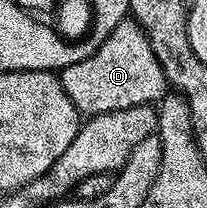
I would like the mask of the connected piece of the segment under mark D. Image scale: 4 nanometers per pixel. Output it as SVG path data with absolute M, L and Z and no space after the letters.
M127 17L104 37L104 41L84 61L76 61L76 65L62 68L60 78L64 85L64 93L76 105L76 109L86 117L132 109L145 103L154 105L167 94L166 74L156 61L156 53L152 53L150 39L144 29L133 17Z

